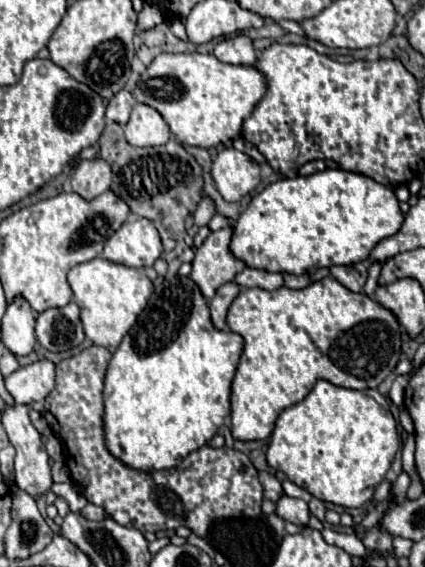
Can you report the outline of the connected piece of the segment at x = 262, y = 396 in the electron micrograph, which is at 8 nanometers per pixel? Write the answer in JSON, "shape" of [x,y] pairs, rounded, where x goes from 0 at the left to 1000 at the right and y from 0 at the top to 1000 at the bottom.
{"shape":[[[760,489],[718,510],[572,510],[539,541],[534,573],[576,598],[576,616],[544,686],[544,764],[567,778],[628,774],[656,728],[713,707],[736,686],[741,672],[769,668],[784,679],[816,686],[887,686],[887,679],[925,658],[944,630],[948,577],[939,573],[934,559],[859,517],[812,510],[784,489]]]}

